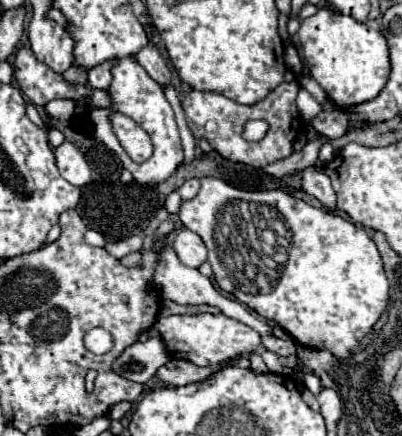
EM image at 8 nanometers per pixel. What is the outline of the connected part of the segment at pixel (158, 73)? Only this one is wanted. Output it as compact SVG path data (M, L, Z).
M152 24L144 26L144 32L148 36L148 44L144 48L140 48L136 54L134 54L134 60L148 72L148 76L152 80L156 80L162 88L170 86L170 80L172 80L172 72L168 68L168 62L164 60L164 56L160 54L160 50L154 46L152 42L152 36L156 32L156 28Z

